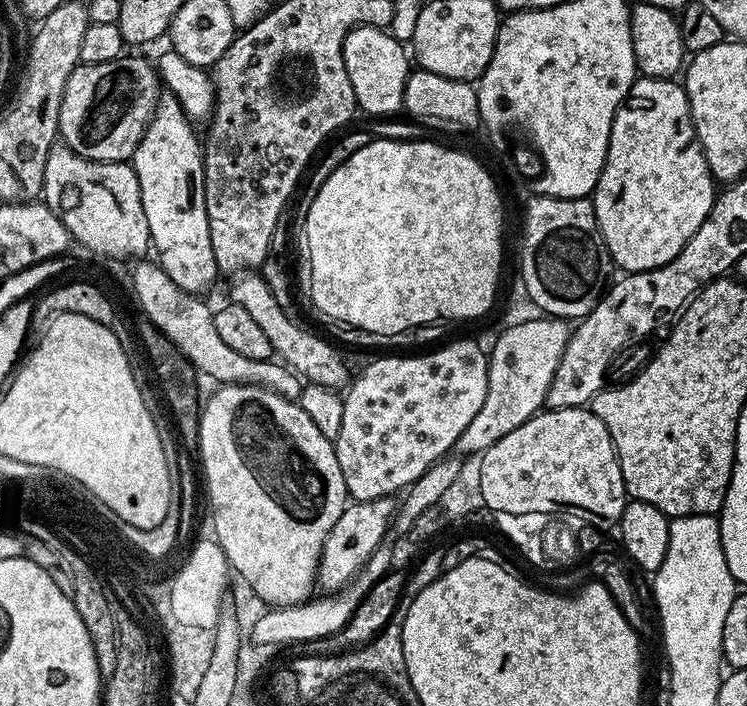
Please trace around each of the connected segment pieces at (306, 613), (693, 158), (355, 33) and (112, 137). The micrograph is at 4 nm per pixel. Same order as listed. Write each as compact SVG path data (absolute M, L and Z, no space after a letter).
M381 546L370 554L368 561L356 571L356 576L346 587L331 593L328 600L309 598L302 604L272 606L252 624L251 643L283 646L288 643L306 642L310 639L327 639L343 630L354 615L356 607L362 602L367 592L391 569L391 547Z
M637 78L628 92L628 99L614 114L604 169L590 197L613 265L629 273L654 270L669 264L682 250L682 246L690 242L694 230L702 226L717 195L717 185L712 179L704 151L696 140L692 111L683 83L672 78Z
M362 24L348 31L344 39L344 65L354 90L357 109L361 113L364 111L372 116L388 116L391 112L399 113L403 109L404 91L410 71L408 60L410 64L405 45L388 30Z
M125 54L114 62L101 64L77 64L70 78L66 78L66 90L62 94L62 106L58 114L58 136L63 147L92 161L131 161L138 142L144 137L146 126L160 98L162 81L155 63L140 56Z

